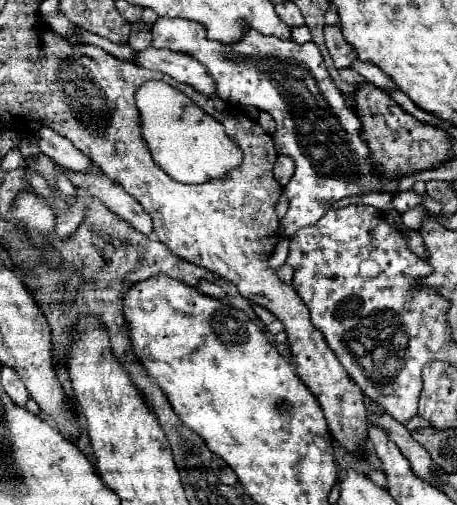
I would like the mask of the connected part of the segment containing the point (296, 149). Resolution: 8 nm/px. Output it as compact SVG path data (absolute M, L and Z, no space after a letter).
M159 18L153 30L153 46L155 48L169 48L173 52L185 52L199 60L209 74L217 82L217 92L221 100L239 106L255 106L263 112L269 112L277 122L277 132L273 134L273 142L279 154L287 154L295 160L295 174L291 182L285 186L285 196L289 198L289 210L281 220L281 232L291 238L299 228L315 224L319 216L323 216L333 202L347 198L347 196L361 196L367 192L383 190L397 194L399 180L387 180L377 174L377 168L371 164L367 142L361 140L361 124L355 110L347 104L345 96L333 84L319 48L313 42L297 44L293 40L281 40L275 36L263 36L259 32L247 30L241 42L237 44L221 44L209 40L201 24L183 20L183 18Z

